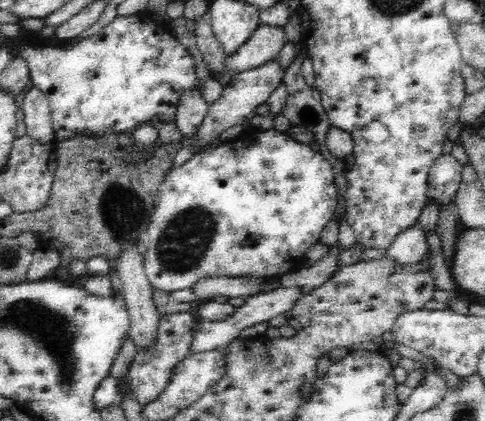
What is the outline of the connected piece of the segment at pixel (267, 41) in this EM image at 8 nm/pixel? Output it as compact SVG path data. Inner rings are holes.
M260 24L249 40L228 56L226 69L235 74L259 68L276 59L285 43L283 27Z

